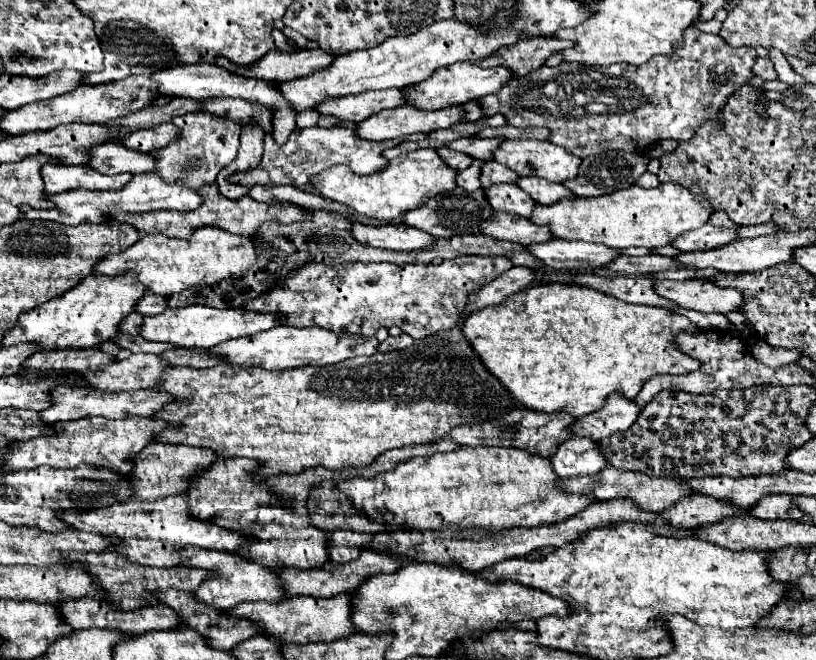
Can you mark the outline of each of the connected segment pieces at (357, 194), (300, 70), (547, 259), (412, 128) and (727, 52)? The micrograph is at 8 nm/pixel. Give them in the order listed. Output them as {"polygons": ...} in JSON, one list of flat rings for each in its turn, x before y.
{"polygons":[[[420,148,390,160,388,170,384,170,384,174,358,176,352,170,348,170,348,166,332,166,322,174,318,174,316,178,312,178,312,186,324,198,336,200,340,204,348,204,358,214,392,222,402,218,406,212,424,206,430,198,444,192,452,192,456,188,456,176,458,176,458,170,448,166,438,156,436,150]],[[316,48,316,50,300,50,300,52,290,52,290,54,272,50,270,54,266,54,266,58,256,62,256,66,252,66,252,68,250,66,246,66,246,68,232,66,232,62,224,62,224,58,218,58,216,64,224,66,236,74,244,74,244,76,268,78,268,80,294,80,294,78,310,76,318,70,324,70,334,60,336,60,334,54,328,54,322,48]],[[552,240,544,244,532,244,528,250,540,258,546,266,556,270,598,270,612,264,620,252,600,244,586,242,568,242,568,240]],[[398,106,396,110,384,110,356,126,356,132,368,140,388,140,398,136,410,136,416,132,430,134,432,130,450,128,464,122,464,108,442,108,442,110,420,110,416,106]],[[690,26,686,32,684,32,684,46,680,50,676,50,676,54,672,58,668,56,656,56,656,58,650,58,646,64,642,66,630,66,630,64,612,64,612,66,584,66,584,64,572,64,572,62,562,62,560,66,556,68,550,68,550,66,542,66,538,70,534,70,532,74,526,74,522,78,514,78,514,82,508,82,508,86,504,86,504,90,496,92,496,94,490,94,488,98,480,98,480,104,482,104,482,110,484,110,484,116,492,116,492,114,504,114,508,124,510,126,516,126,516,128,532,128,532,126,540,126,540,128,548,128,550,130,550,142,556,144,556,146,562,146,566,150,570,150,572,154,580,156,580,158,588,158,594,154,596,148,600,150,644,150,648,148,650,144,658,142,658,140,664,140,664,138,672,138,672,140,688,140,696,134,696,130,706,124,708,120,712,118,718,118,722,108,726,106,726,100,730,94,734,94,740,86,744,86,750,78,754,78,754,64,756,64,756,50,754,48,734,48,730,46,728,42,724,42,724,38,720,38,718,34,704,34,700,30,696,30,694,26]]]}

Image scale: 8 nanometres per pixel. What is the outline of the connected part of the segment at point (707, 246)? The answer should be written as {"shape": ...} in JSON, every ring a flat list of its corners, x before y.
{"shape":[[704,224,700,230,692,230,684,234,684,238,676,238,674,248,682,252,696,252,696,250,712,250,724,244,730,244,738,238,738,228,718,228,712,224]]}

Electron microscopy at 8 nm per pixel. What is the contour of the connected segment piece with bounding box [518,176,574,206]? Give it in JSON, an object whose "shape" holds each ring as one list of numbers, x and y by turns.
{"shape":[[520,178,518,186,530,194,540,206,552,206,562,198,574,198,574,194,564,186,564,184,556,184,556,182,548,182,548,180,540,180,540,178]]}

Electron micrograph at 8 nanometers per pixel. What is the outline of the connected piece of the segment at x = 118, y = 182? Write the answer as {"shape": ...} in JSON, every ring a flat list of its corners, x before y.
{"shape":[[44,166,42,178,48,194,60,194,76,188,122,190,132,180,132,174,104,176,90,166]]}

